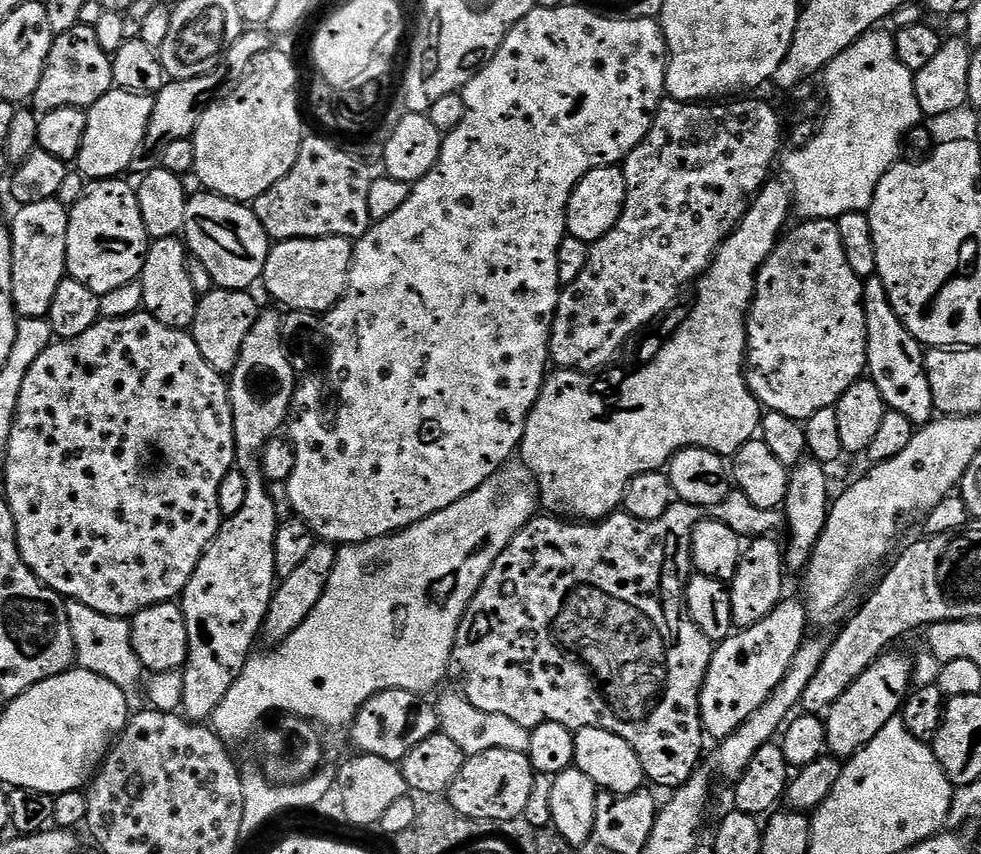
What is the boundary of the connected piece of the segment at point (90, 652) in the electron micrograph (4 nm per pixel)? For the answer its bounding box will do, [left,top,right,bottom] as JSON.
[66,600,146,709]

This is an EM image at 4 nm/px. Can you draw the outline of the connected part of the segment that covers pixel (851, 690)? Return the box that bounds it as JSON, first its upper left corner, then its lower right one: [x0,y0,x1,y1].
[824,650,914,758]

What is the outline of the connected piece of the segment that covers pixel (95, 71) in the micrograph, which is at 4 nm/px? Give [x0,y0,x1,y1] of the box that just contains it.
[30,23,113,114]

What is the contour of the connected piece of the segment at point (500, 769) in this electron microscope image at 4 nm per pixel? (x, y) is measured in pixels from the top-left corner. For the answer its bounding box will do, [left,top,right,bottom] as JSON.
[446,750,536,822]

